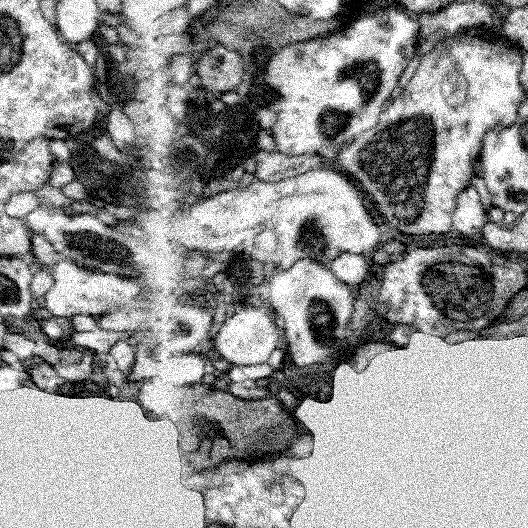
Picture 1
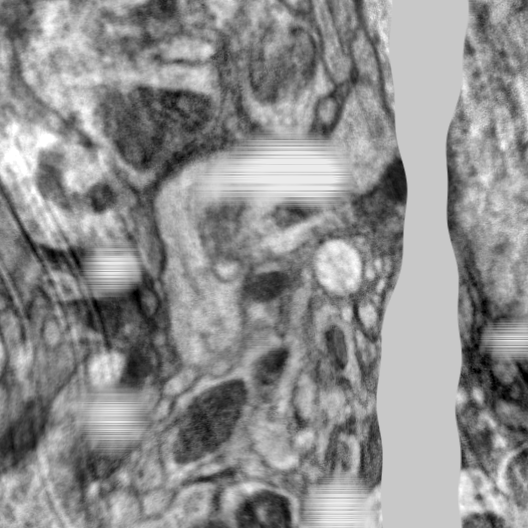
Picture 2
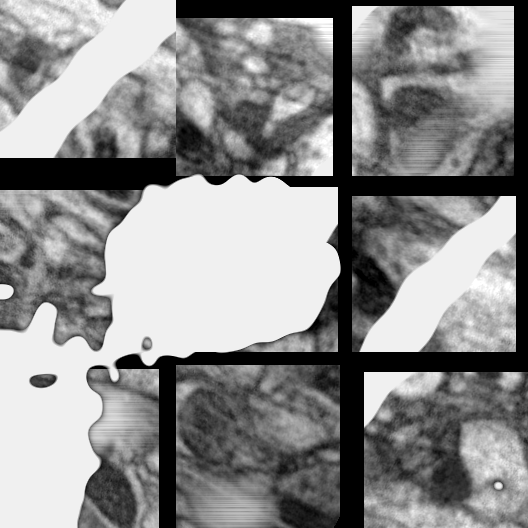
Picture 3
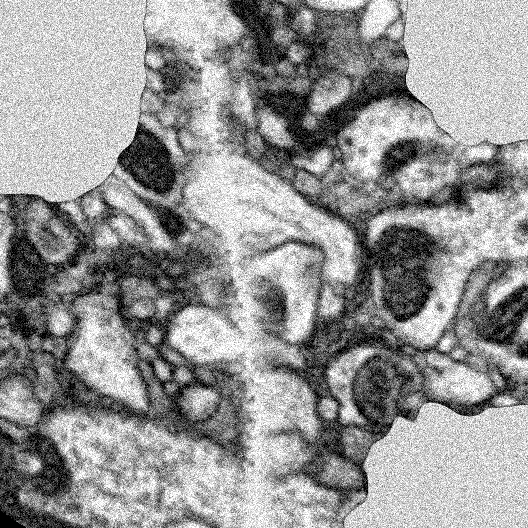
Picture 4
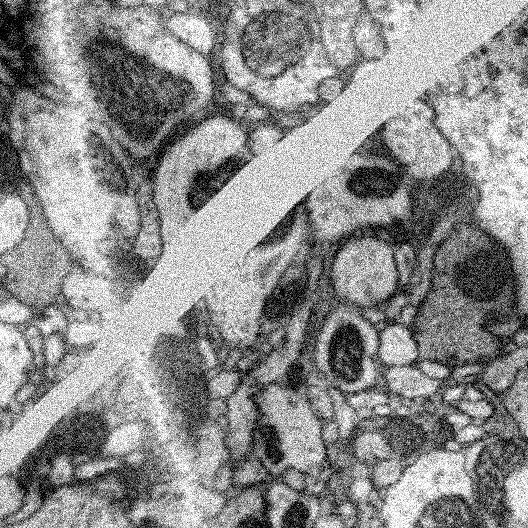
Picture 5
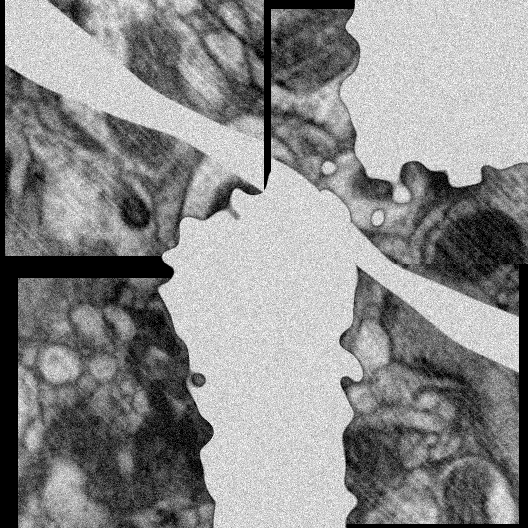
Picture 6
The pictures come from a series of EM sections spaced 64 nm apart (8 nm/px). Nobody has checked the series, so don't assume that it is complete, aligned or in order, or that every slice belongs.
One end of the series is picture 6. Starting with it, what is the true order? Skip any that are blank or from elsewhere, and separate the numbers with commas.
6, 5, 1, 2, 3, 4

